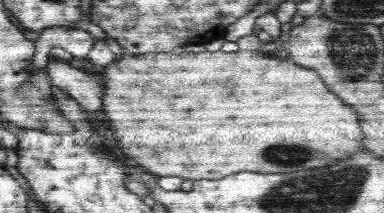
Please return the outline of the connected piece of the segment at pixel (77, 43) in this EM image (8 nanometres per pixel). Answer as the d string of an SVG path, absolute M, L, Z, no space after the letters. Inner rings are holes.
M49 26L40 31L39 37L33 41L36 52L31 61L31 72L35 70L46 71L49 51L53 47L59 47L69 52L72 57L86 58L87 53L97 40L87 31L80 28L65 28L61 26Z

